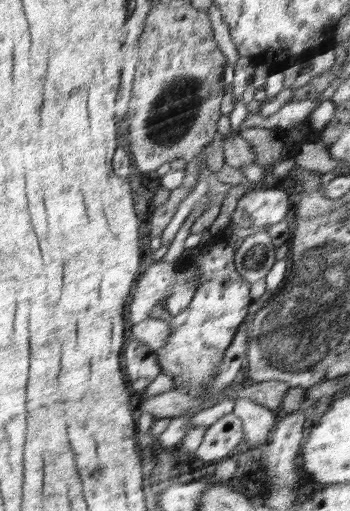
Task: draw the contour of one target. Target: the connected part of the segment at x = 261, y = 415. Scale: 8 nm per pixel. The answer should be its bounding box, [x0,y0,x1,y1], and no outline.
[232,399,280,453]

